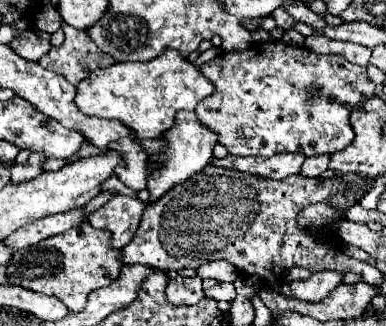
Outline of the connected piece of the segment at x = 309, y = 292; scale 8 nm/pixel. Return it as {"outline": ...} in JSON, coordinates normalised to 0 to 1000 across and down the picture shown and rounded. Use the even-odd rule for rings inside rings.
{"outline":[[[813,834],[798,859],[733,868],[723,899],[782,926],[834,926],[881,865],[886,840],[876,834]]]}

